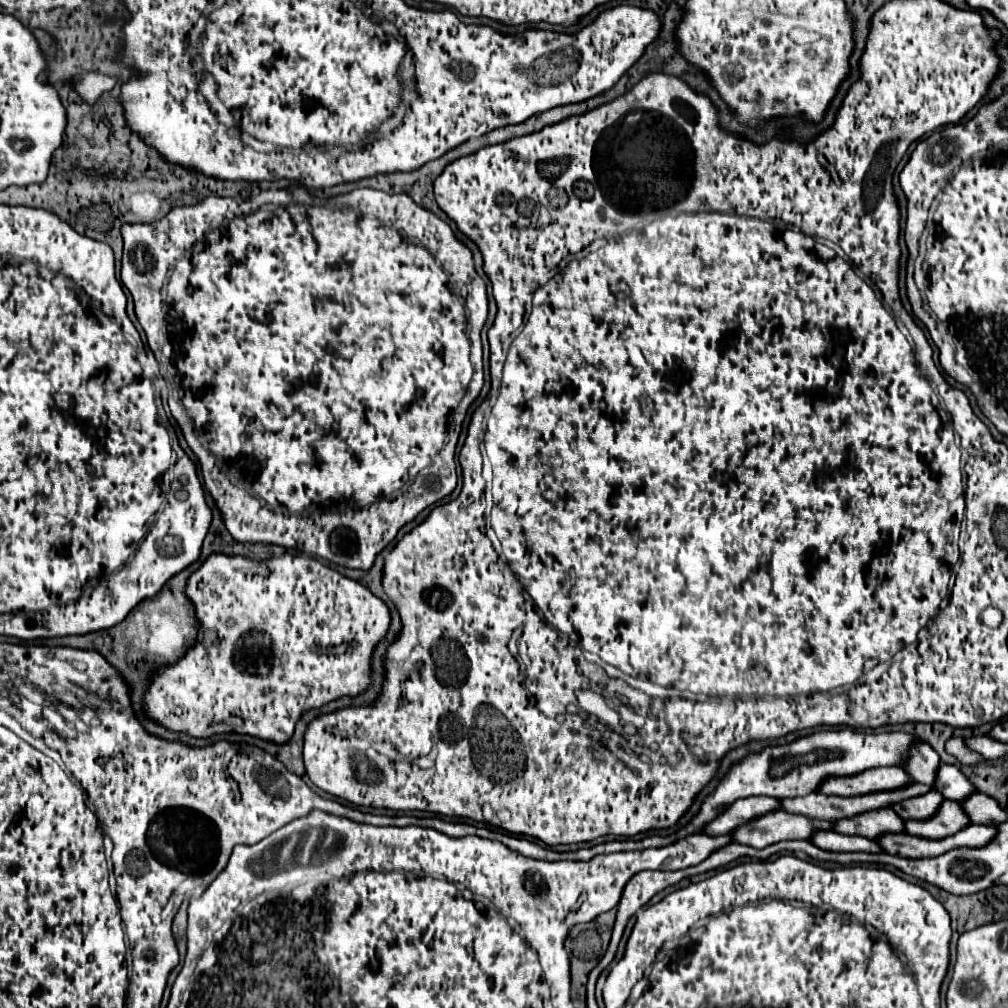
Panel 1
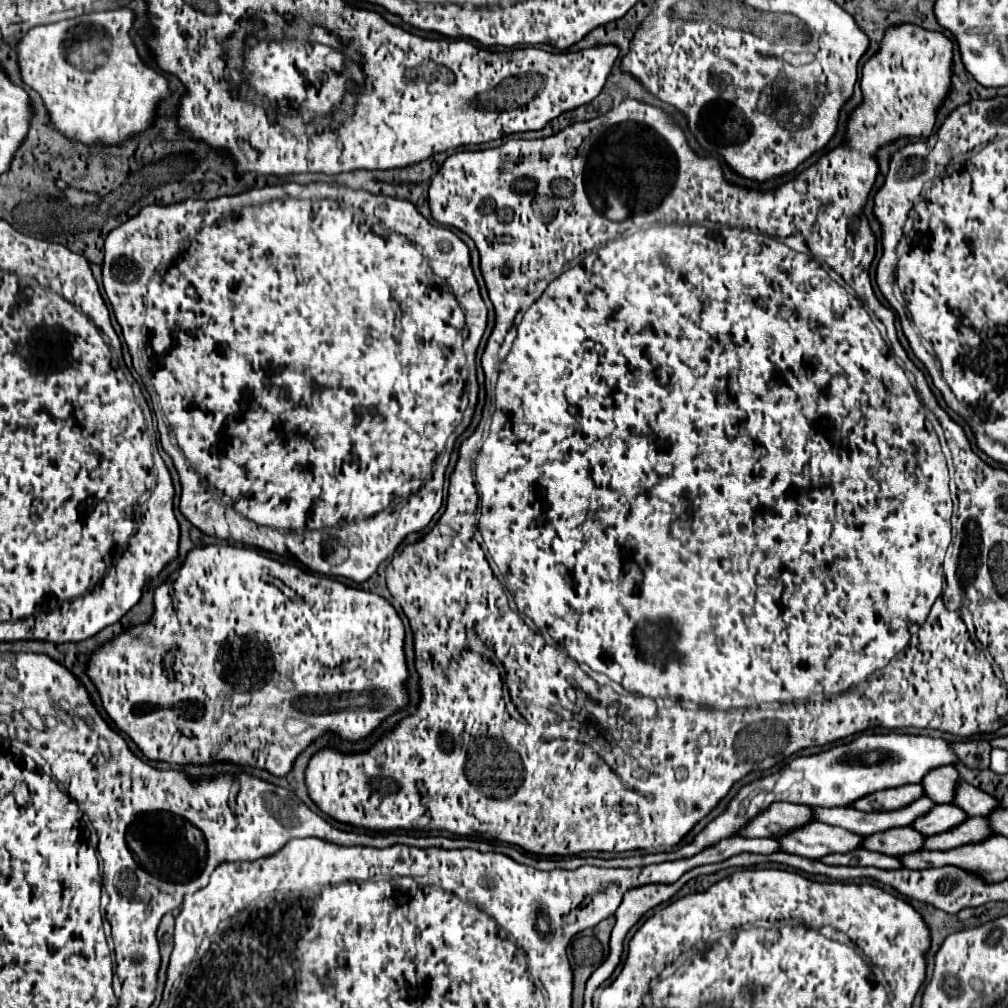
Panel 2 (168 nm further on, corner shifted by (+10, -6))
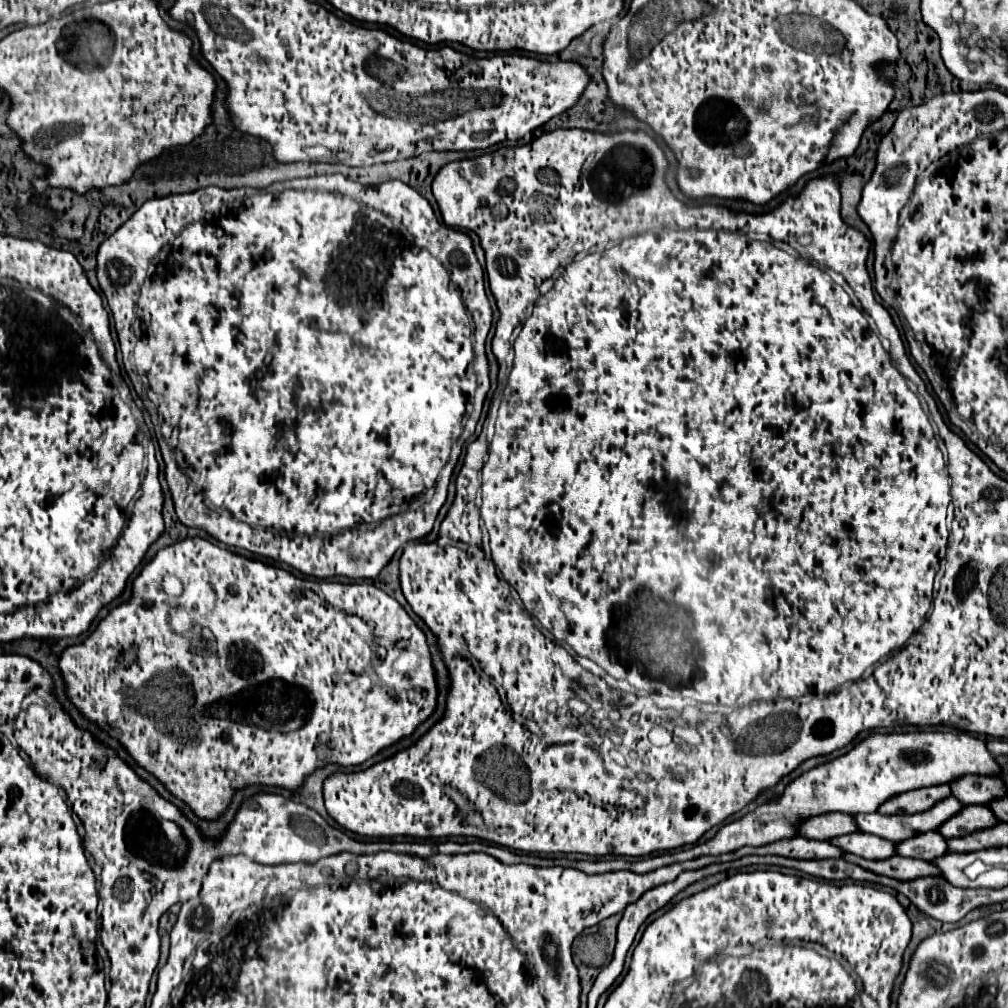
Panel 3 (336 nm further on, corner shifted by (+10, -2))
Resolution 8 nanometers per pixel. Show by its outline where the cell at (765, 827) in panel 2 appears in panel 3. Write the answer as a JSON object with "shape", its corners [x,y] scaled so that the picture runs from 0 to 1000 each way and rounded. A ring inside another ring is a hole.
{"shape":[[[819,807],[812,809],[806,813],[800,813],[798,818],[794,820],[794,828],[810,834],[823,834],[833,828],[843,828],[851,826],[853,822],[849,820],[849,814],[845,809],[837,807]]]}

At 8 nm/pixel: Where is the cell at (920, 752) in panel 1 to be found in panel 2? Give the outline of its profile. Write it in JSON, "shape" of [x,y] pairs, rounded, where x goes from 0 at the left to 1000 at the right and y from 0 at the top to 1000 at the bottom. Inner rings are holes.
{"shape":[[[931,761],[917,771],[917,789],[921,789],[927,797],[942,797],[950,775],[952,771],[946,761]]]}

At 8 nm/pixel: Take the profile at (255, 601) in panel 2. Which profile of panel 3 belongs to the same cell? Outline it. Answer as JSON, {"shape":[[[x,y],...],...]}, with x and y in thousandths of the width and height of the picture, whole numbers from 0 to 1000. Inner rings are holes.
{"shape":[[[198,533],[183,535],[159,545],[143,561],[139,570],[133,574],[131,592],[119,598],[117,602],[113,602],[95,620],[95,624],[89,628],[89,632],[83,638],[65,642],[63,648],[60,650],[58,662],[63,674],[65,691],[79,705],[79,709],[95,717],[109,731],[113,731],[139,761],[151,767],[167,783],[167,787],[183,795],[196,813],[204,813],[204,814],[214,814],[216,811],[220,811],[236,783],[262,779],[262,781],[280,781],[286,785],[296,785],[302,779],[304,771],[312,767],[312,763],[321,761],[323,757],[333,757],[337,761],[353,761],[361,757],[365,751],[387,741],[389,737],[395,737],[399,731],[407,731],[417,717],[429,711],[435,695],[433,666],[427,654],[423,630],[391,592],[387,592],[385,588],[377,586],[371,580],[361,580],[361,578],[349,580],[349,578],[298,574],[284,564],[270,563],[260,557],[252,557],[252,555],[228,549],[226,545],[220,545]],[[167,568],[181,572],[183,588],[179,592],[167,592],[161,586],[159,578],[161,578],[161,572]],[[351,614],[361,616],[371,624],[377,640],[375,646],[363,638],[359,624],[349,622]],[[395,636],[401,636],[403,644],[411,644],[421,652],[415,666],[397,668],[389,662],[391,656],[395,654],[395,642],[393,642]]]}

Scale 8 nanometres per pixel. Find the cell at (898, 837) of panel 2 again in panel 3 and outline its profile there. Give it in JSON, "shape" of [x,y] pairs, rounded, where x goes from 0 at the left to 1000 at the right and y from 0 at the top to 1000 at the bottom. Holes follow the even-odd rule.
{"shape":[[[923,824],[923,826],[909,828],[907,832],[901,832],[899,836],[891,836],[889,842],[891,842],[891,848],[923,854],[923,852],[931,852],[933,848],[938,848],[940,836],[933,826]]]}

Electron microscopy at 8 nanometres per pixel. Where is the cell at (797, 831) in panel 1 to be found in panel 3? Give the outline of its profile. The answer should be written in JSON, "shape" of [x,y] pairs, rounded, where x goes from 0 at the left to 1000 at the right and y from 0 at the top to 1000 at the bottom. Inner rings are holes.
{"shape":[[[849,826],[849,828],[835,828],[825,832],[827,838],[835,840],[841,846],[853,848],[857,852],[883,852],[889,848],[889,838],[881,836],[881,832],[873,832],[863,826]]]}

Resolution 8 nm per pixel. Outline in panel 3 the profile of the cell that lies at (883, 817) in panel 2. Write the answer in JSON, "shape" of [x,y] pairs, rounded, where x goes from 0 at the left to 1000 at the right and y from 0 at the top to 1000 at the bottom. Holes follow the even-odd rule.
{"shape":[[[948,791],[937,793],[929,797],[925,803],[909,809],[873,809],[873,807],[861,807],[861,809],[849,809],[849,816],[857,826],[871,828],[875,832],[881,832],[885,836],[895,836],[899,832],[905,832],[907,828],[929,824],[937,813],[948,809],[956,801],[950,797]]]}

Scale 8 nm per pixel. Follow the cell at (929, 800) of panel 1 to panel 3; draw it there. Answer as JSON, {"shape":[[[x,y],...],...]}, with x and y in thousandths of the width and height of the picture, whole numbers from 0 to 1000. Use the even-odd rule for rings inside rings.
{"shape":[[[958,799],[950,809],[940,813],[931,822],[931,826],[935,826],[938,832],[946,832],[946,830],[962,828],[964,824],[974,824],[974,820],[984,820],[988,816],[990,813],[988,809],[984,809],[984,805],[980,805],[980,801],[972,801],[972,799],[960,801]]]}

